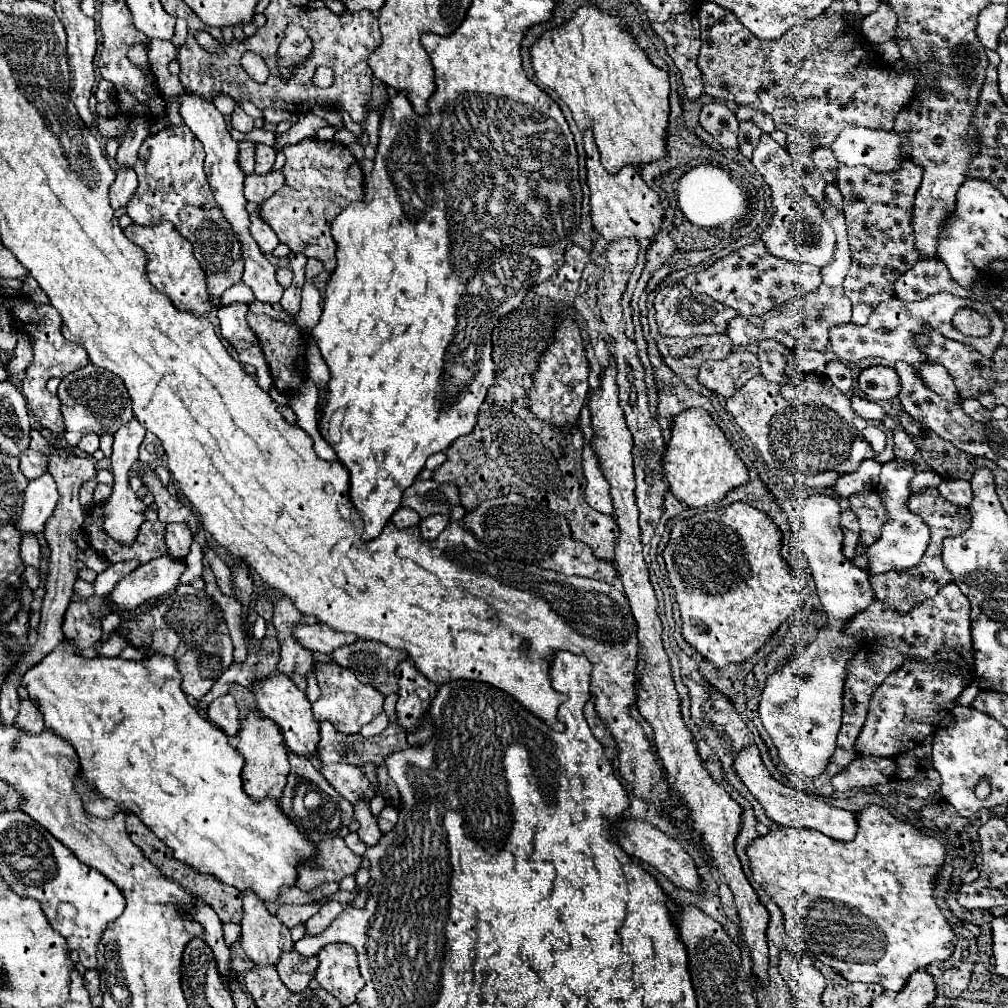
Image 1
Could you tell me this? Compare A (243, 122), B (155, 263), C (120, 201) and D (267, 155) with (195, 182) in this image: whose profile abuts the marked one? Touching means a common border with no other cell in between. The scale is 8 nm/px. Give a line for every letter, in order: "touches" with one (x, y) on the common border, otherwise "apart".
A: apart
B: touches (189, 242)
C: touches (136, 188)
D: apart

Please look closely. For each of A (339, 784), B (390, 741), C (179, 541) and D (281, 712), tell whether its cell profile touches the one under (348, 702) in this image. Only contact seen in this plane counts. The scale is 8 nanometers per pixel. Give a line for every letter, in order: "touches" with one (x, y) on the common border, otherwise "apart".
A: apart
B: touches (337, 729)
C: apart
D: touches (313, 713)

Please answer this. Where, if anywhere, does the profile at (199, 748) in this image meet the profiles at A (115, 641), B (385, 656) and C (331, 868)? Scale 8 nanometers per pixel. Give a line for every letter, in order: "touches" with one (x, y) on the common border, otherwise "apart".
A: touches (107, 655)
B: apart
C: touches (302, 861)

